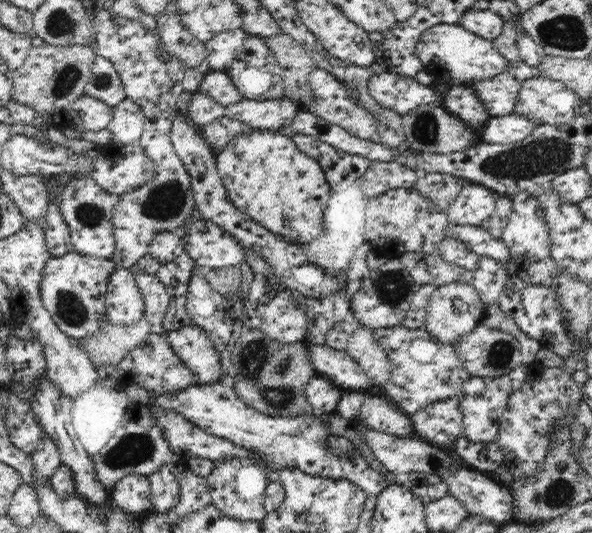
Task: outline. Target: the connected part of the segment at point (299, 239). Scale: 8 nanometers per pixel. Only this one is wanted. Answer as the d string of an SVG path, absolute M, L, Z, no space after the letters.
M266 129L238 134L215 153L215 161L227 197L238 211L254 216L254 221L289 243L304 245L321 237L322 208L331 186L320 164L303 154L290 137Z

